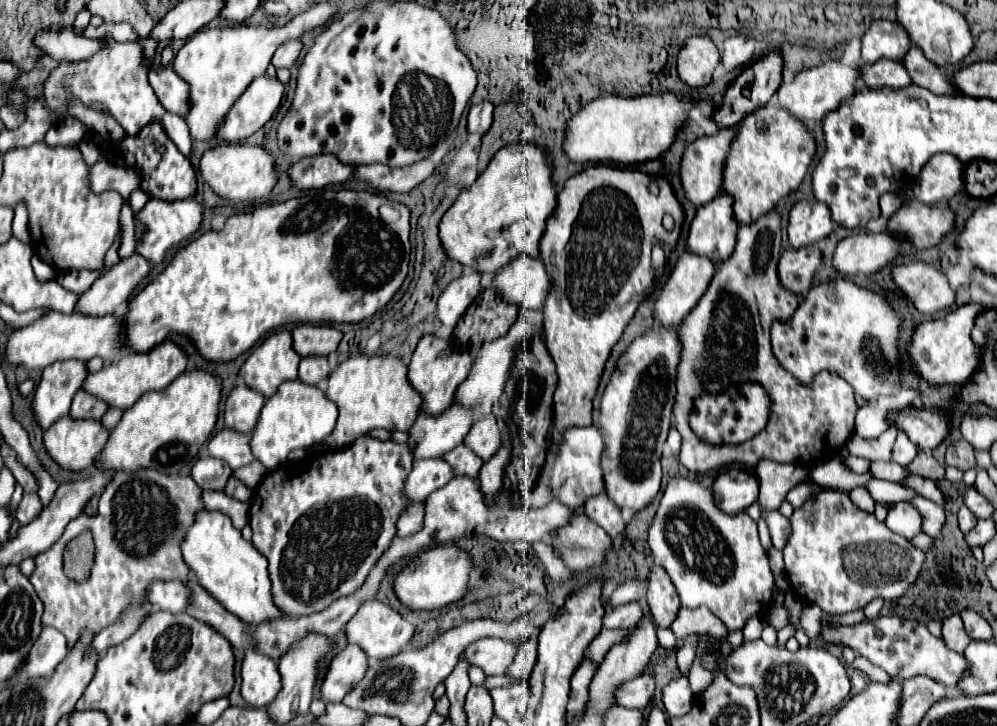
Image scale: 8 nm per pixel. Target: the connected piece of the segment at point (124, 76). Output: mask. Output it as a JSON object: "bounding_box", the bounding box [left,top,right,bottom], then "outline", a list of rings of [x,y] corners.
{"bounding_box":[44,37,192,155],"outline":[[[102,37],[102,49],[92,55],[90,59],[82,61],[60,61],[56,69],[48,75],[44,83],[44,101],[50,111],[58,113],[64,117],[68,113],[70,99],[78,99],[82,105],[92,107],[96,111],[108,113],[114,117],[128,135],[136,135],[144,125],[152,123],[154,119],[160,119],[168,137],[174,141],[174,145],[180,149],[180,153],[188,155],[192,149],[192,139],[188,133],[188,125],[180,115],[174,115],[166,111],[152,85],[148,83],[148,71],[152,69],[154,57],[146,55],[140,43],[128,41],[128,43],[118,43],[112,37]]]}

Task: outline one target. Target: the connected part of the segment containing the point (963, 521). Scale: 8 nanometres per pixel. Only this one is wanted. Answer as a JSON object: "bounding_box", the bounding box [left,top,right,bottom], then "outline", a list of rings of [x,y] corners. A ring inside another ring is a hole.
{"bounding_box":[958,505,976,533],"outline":[[[964,505],[958,509],[958,523],[960,523],[960,531],[966,533],[968,529],[972,529],[972,525],[976,525],[976,517],[972,515],[972,511],[968,511]]]}

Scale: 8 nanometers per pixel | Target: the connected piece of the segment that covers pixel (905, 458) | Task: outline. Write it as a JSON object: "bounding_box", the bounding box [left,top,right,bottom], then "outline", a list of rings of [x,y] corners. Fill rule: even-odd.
{"bounding_box":[892,431,920,467],"outline":[[[900,431],[900,433],[898,433],[898,439],[896,439],[896,443],[894,443],[892,459],[894,459],[898,465],[906,467],[906,465],[910,465],[910,463],[916,459],[918,453],[920,453],[920,447],[914,445],[904,431]]]}

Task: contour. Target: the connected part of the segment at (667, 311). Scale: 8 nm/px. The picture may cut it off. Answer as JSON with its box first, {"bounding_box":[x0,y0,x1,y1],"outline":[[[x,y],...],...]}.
{"bounding_box":[654,253,716,329],"outline":[[[682,253],[662,287],[656,303],[654,303],[654,319],[660,323],[664,329],[674,329],[682,323],[682,319],[696,307],[700,297],[704,295],[704,289],[708,289],[708,281],[712,279],[716,267],[712,261],[706,261],[706,257],[696,257],[692,253]]]}

